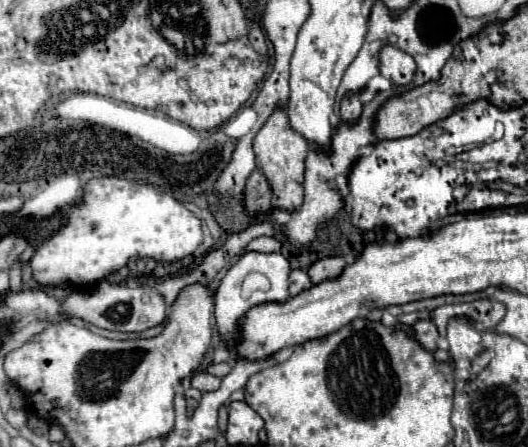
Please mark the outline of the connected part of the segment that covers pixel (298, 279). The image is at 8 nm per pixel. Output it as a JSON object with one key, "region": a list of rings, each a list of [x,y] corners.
{"region":[[[295,269],[289,275],[289,294],[291,297],[298,295],[301,291],[307,290],[313,285],[307,271]]]}

